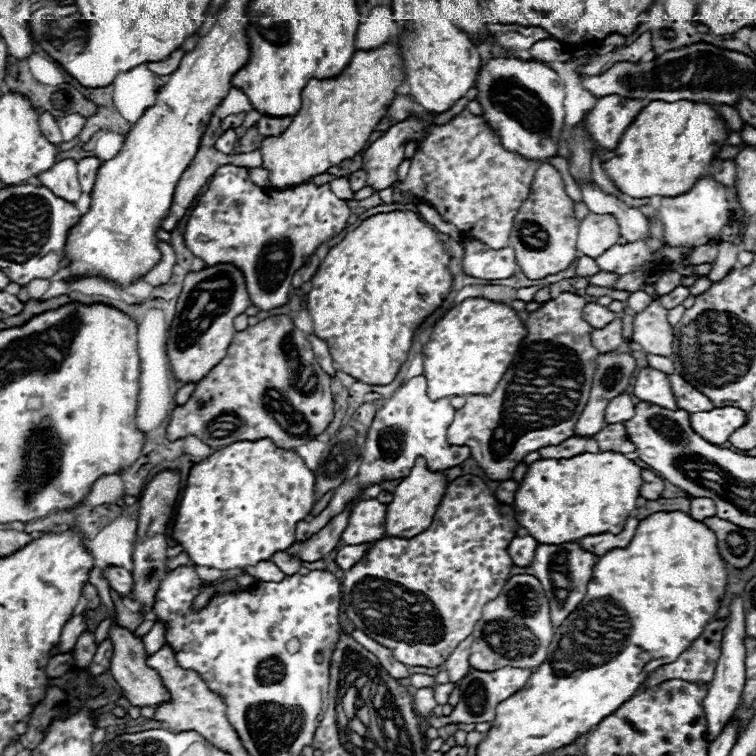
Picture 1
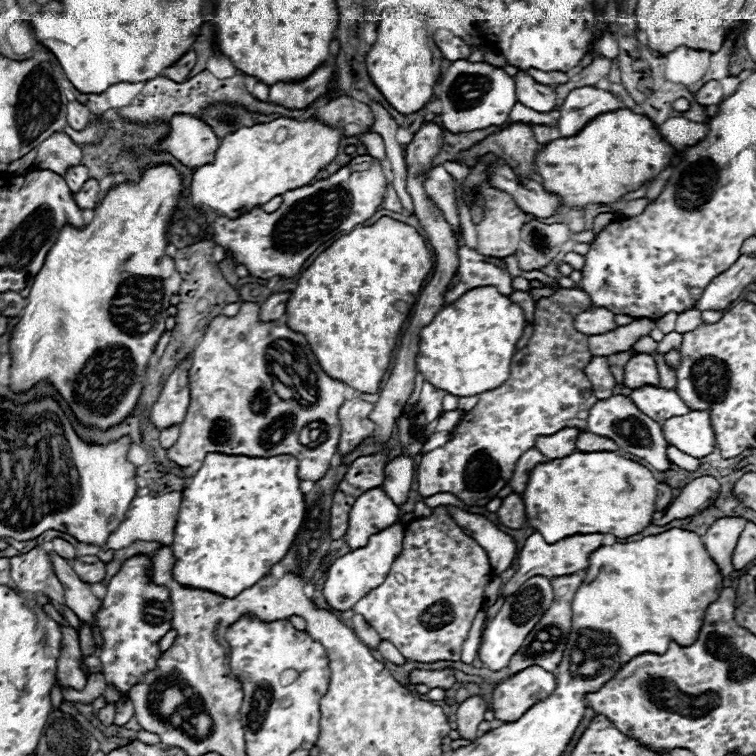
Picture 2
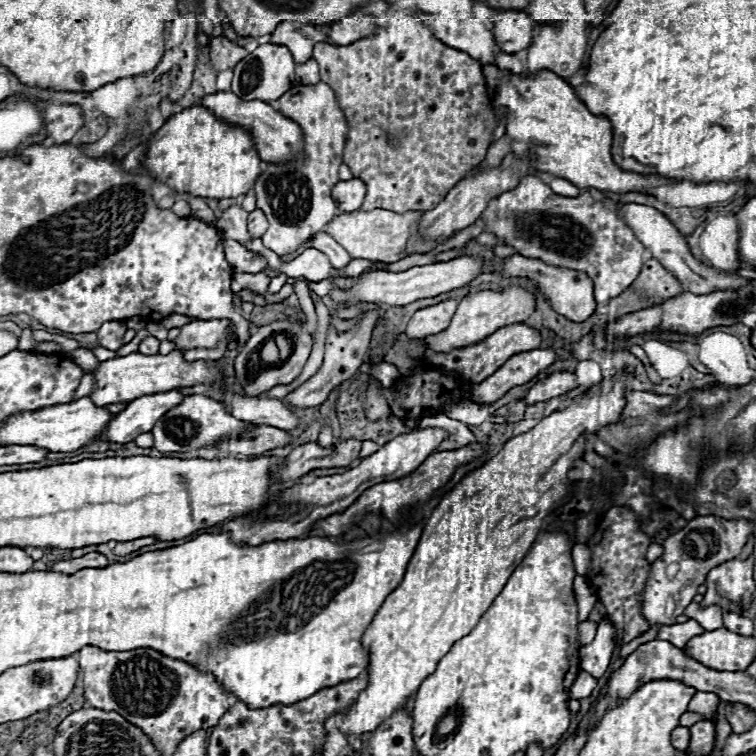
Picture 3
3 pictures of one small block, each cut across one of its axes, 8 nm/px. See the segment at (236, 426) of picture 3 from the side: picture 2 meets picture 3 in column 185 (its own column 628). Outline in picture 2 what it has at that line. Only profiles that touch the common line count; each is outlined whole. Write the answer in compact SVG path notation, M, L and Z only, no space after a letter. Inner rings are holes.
M610 396L606 400L598 400L592 408L590 408L590 416L588 416L588 432L592 434L602 434L604 438L614 438L614 442L618 442L618 448L624 452L630 452L638 458L648 460L654 468L658 470L668 470L670 460L666 458L666 448L668 442L662 434L662 426L658 422L654 422L652 418L648 418L646 414L642 414L628 396Z

